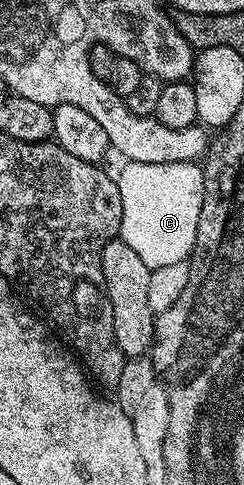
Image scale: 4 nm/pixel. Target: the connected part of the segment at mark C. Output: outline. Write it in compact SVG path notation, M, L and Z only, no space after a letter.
M126 162L116 172L122 203L120 238L140 254L151 270L189 261L194 251L200 206L204 206L204 174L194 162Z

